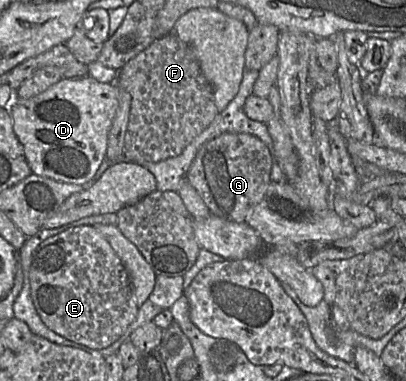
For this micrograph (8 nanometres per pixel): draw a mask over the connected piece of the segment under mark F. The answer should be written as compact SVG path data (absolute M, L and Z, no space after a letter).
M172 32L155 39L117 71L115 85L131 95L131 107L122 157L136 164L159 162L179 155L219 113L213 89L203 75L192 48Z

